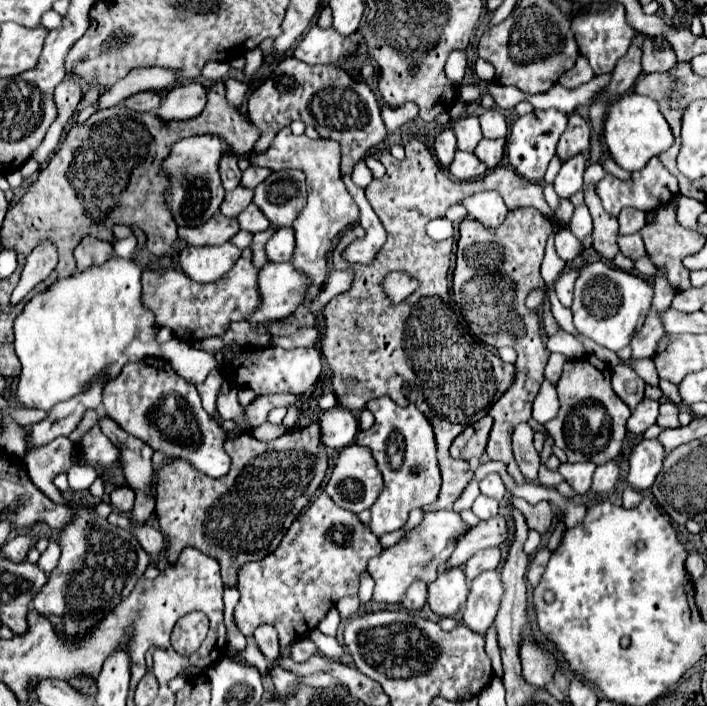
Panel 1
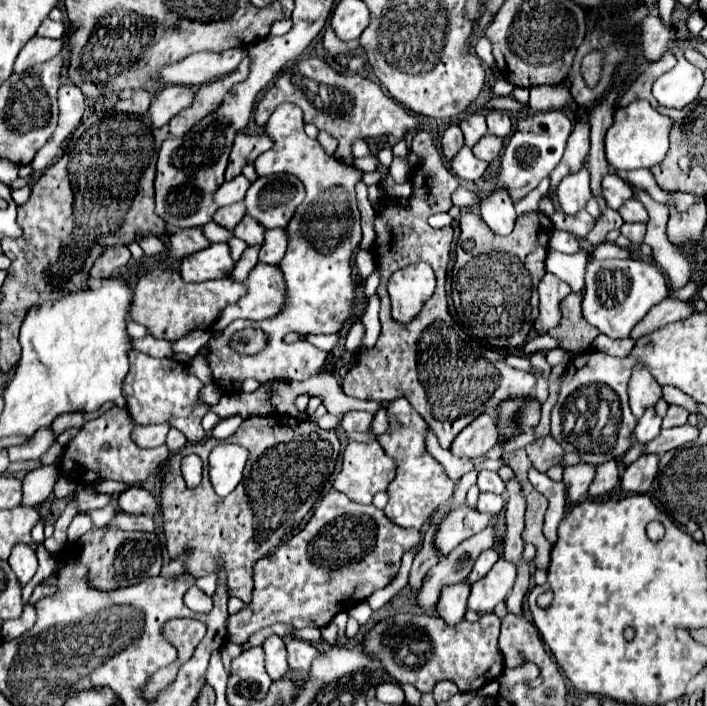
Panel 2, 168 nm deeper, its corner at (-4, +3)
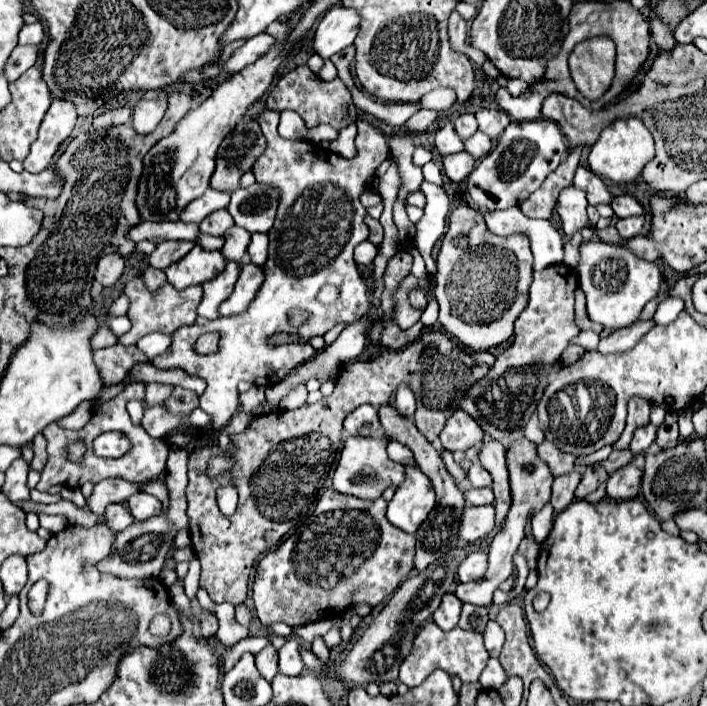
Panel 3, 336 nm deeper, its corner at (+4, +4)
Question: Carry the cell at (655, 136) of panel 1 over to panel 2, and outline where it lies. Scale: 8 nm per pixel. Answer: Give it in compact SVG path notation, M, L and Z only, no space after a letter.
M637 99L627 107L615 111L613 125L605 135L605 153L607 161L613 169L651 169L657 165L669 151L669 135L673 129L673 121L667 115L661 115L657 109L651 107L649 101Z

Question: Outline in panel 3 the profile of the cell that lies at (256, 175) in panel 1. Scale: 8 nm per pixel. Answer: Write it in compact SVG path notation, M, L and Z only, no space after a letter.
M209 188L209 192L205 192L205 196L193 200L179 216L181 222L193 222L193 224L199 224L205 216L209 216L211 212L215 210L221 210L221 208L227 208L229 204L229 192L217 192L213 188Z

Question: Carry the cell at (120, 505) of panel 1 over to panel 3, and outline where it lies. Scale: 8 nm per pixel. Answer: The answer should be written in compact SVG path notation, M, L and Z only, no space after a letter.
M139 492L137 496L131 496L131 498L127 500L127 504L129 504L129 510L131 510L131 514L133 514L133 518L135 518L137 522L147 520L147 518L151 518L151 516L157 516L157 514L161 514L161 510L163 510L161 502L159 502L155 496L145 494L145 492Z

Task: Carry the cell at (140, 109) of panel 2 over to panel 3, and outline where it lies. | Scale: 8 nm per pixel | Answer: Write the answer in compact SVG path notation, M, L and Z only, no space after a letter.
M121 107L121 110L110 110L94 118L92 130L94 132L101 132L101 130L107 130L111 126L129 124L131 116L132 110L128 107Z

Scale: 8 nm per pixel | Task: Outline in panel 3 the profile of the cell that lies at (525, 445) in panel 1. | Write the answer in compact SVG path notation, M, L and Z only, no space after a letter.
M545 440L543 444L537 446L537 454L539 454L541 460L549 466L549 470L553 472L553 476L567 474L567 472L571 472L571 470L575 468L575 460L577 460L577 456L561 452L555 444L549 444L547 440Z

